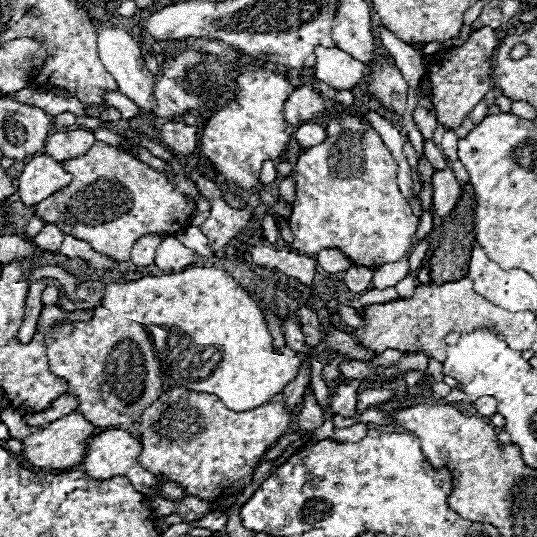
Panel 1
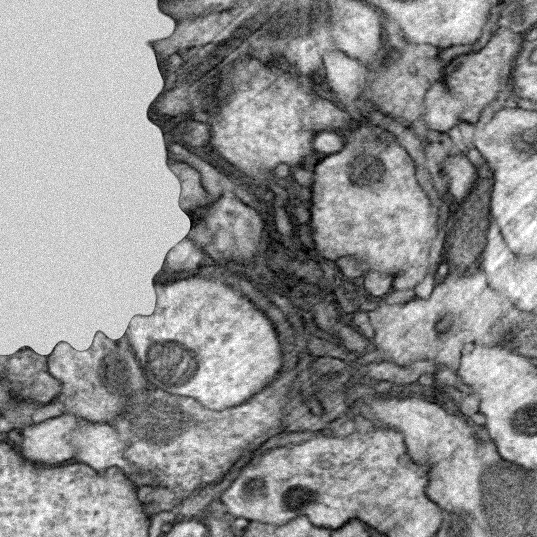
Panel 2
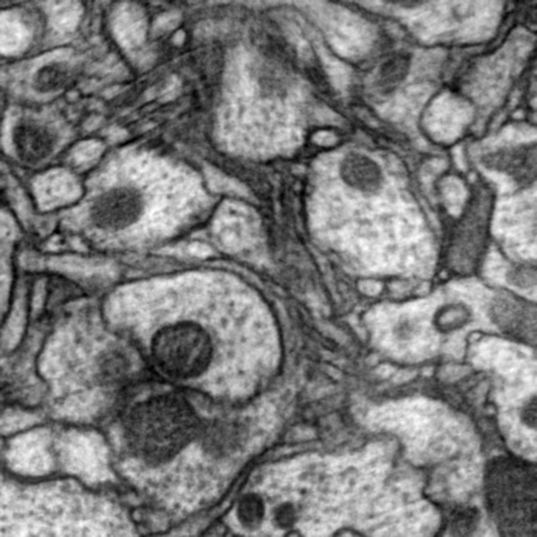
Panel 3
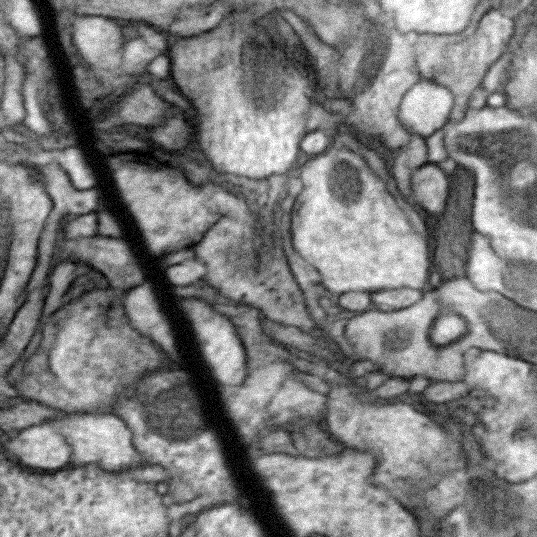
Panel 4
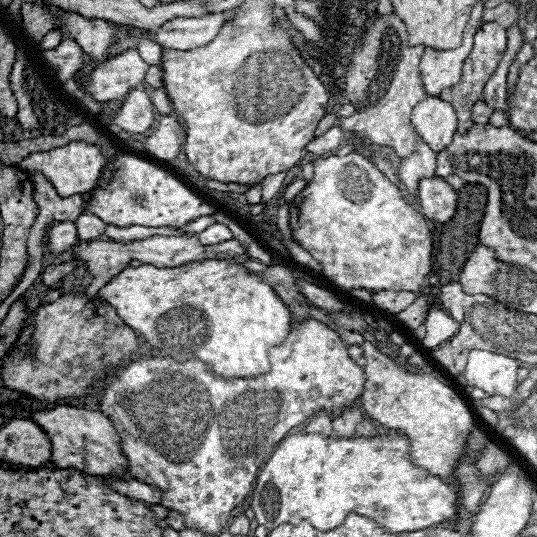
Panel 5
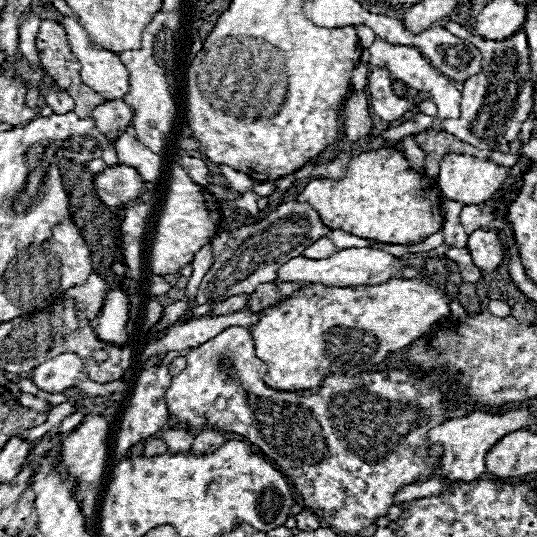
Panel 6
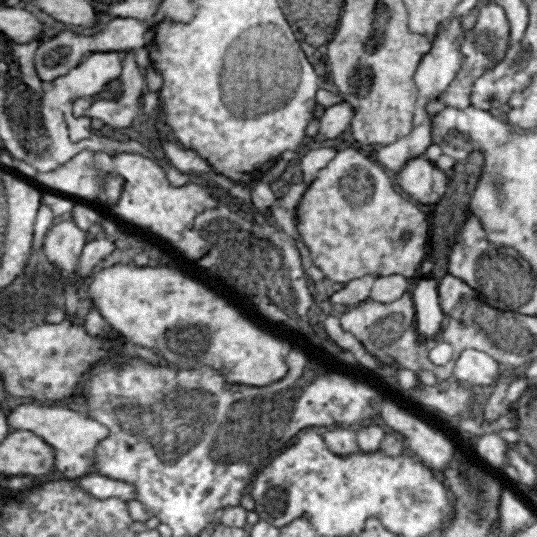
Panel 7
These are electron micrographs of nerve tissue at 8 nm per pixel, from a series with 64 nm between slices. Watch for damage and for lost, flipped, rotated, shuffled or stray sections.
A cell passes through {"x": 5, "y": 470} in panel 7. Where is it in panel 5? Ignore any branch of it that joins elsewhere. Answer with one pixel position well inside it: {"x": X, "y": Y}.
{"x": 21, "y": 443}

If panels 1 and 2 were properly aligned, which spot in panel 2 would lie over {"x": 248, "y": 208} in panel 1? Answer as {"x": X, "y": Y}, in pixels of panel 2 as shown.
{"x": 262, "y": 207}

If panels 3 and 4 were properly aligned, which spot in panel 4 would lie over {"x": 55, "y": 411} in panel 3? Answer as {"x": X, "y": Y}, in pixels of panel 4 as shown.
{"x": 70, "y": 404}

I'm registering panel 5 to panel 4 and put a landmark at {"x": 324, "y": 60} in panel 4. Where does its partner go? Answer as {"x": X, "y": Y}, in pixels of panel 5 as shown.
{"x": 342, "y": 69}

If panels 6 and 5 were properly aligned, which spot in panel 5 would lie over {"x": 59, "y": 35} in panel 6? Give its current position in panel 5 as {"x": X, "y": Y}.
{"x": 482, "y": 33}

